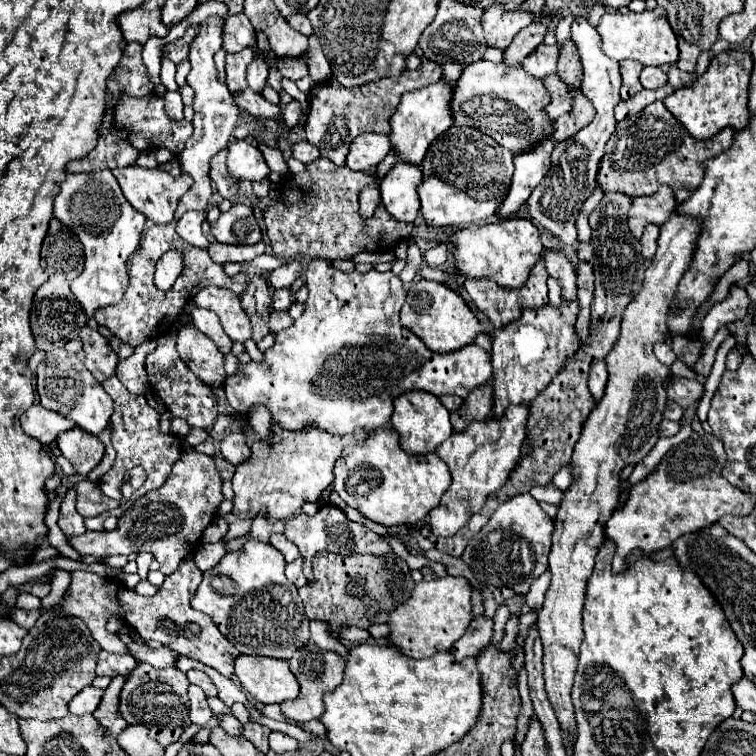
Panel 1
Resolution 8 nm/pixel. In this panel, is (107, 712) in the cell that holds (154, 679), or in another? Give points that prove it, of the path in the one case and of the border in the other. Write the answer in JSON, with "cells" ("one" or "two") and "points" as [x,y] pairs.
{"cells":"two","points":[[126,677],[121,693],[119,694],[117,708],[118,713],[120,713],[120,715],[125,719],[125,722],[127,722],[128,725]]}

